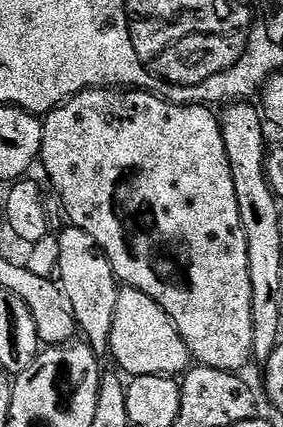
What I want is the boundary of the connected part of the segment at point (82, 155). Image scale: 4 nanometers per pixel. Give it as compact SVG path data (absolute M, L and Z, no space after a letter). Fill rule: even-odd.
M96 88L82 90L55 107L42 119L43 143L39 158L53 189L63 201L63 210L71 217L70 225L83 229L97 242L112 266L115 277L124 287L145 292L171 318L180 338L200 366L218 370L242 371L242 366L252 361L253 355L253 284L249 280L249 252L245 244L245 228L237 208L237 192L233 188L233 172L221 136L220 119L203 106L174 106L155 94L146 94L143 88Z

